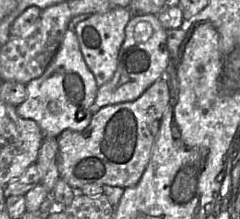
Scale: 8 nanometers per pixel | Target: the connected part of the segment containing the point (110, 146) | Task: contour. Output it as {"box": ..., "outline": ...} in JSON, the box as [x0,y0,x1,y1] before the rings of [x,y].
{"box":[57,77,169,192],"outline":[[[163,77],[154,82],[134,101],[102,107],[92,114],[89,125],[83,131],[64,130],[57,137],[60,177],[77,192],[80,192],[81,187],[90,183],[118,186],[123,189],[137,185],[150,160],[169,101],[169,82],[166,77]]]}

